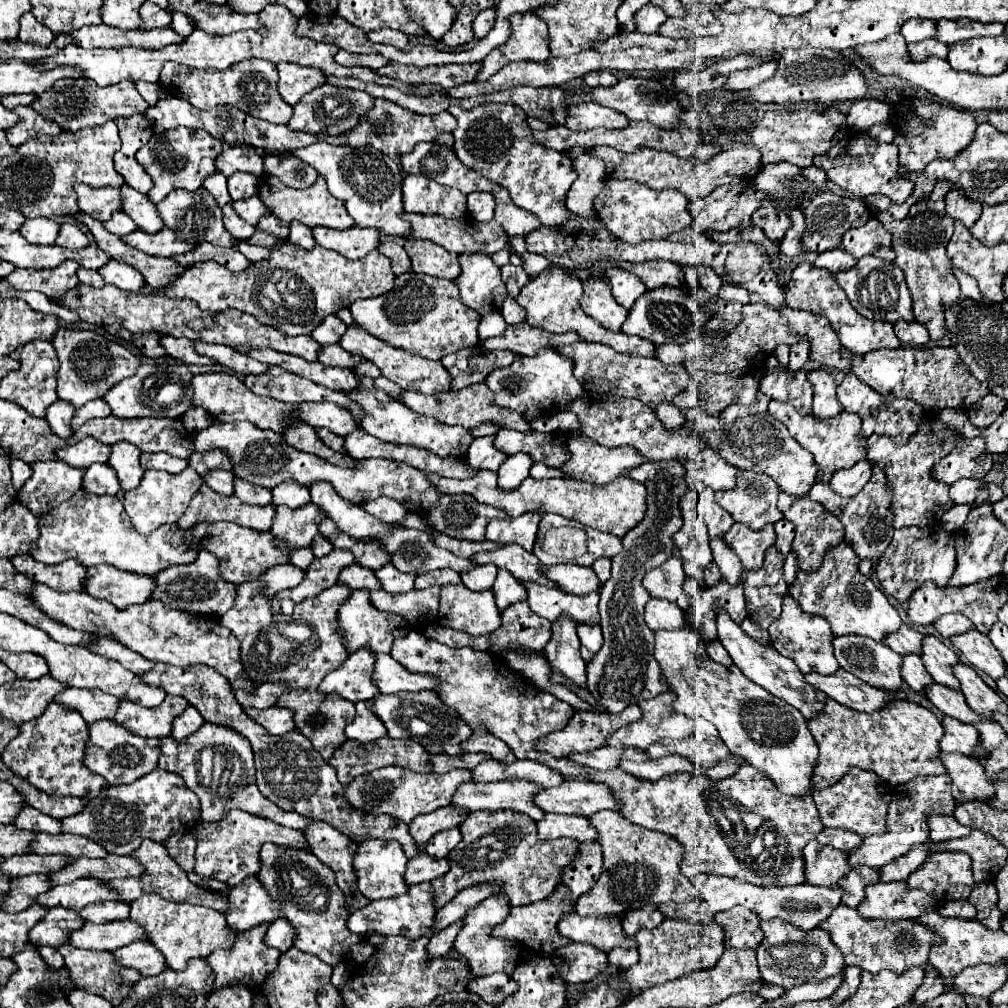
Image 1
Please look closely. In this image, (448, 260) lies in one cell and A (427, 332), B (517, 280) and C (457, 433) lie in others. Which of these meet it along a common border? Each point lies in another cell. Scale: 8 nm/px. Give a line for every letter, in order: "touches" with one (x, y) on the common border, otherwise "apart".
A: touches (432, 275)
B: apart
C: apart

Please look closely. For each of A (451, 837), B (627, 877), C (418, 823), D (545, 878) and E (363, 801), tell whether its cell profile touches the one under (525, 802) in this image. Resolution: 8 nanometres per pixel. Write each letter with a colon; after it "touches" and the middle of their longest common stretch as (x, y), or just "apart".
A: apart
B: apart
C: touches (457, 809)
D: touches (502, 811)
E: touches (456, 789)

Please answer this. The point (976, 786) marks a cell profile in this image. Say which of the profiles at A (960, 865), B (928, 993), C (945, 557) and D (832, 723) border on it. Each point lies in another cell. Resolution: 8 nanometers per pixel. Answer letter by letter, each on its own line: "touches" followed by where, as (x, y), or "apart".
A: apart
B: apart
C: apart
D: touches (941, 763)

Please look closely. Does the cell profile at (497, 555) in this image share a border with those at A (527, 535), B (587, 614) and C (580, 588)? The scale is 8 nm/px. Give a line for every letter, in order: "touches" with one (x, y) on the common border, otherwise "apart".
A: touches (517, 544)
B: touches (537, 582)
C: touches (546, 577)

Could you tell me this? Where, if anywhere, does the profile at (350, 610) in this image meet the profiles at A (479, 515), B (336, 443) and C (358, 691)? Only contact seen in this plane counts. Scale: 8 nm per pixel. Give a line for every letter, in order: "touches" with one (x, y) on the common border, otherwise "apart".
A: apart
B: apart
C: touches (362, 649)

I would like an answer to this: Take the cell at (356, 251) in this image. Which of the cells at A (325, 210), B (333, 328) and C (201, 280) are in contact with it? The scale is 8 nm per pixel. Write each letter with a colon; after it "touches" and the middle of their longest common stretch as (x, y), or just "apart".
A: touches (333, 228)
B: apart
C: touches (343, 254)

